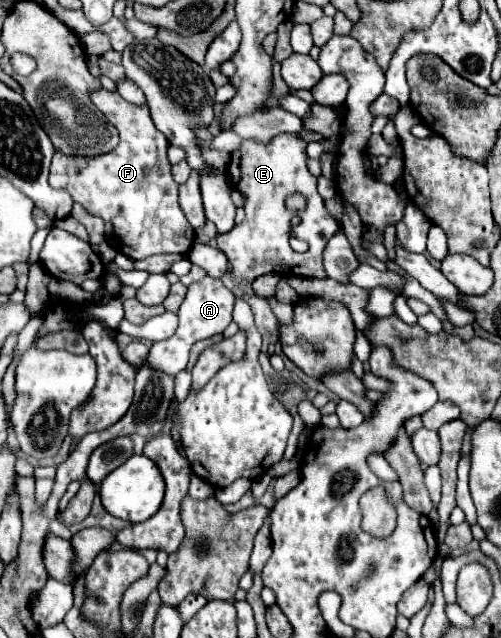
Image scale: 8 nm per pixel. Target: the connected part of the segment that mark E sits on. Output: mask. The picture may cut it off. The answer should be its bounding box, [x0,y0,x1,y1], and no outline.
[217,135,341,285]

